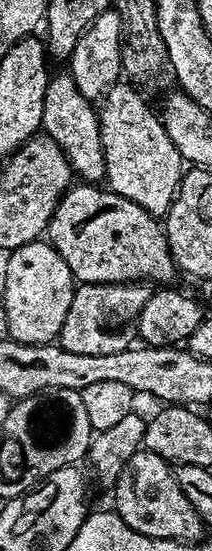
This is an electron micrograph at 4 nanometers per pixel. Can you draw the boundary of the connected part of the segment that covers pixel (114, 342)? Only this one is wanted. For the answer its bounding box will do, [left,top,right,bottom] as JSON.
[57,282,151,353]

